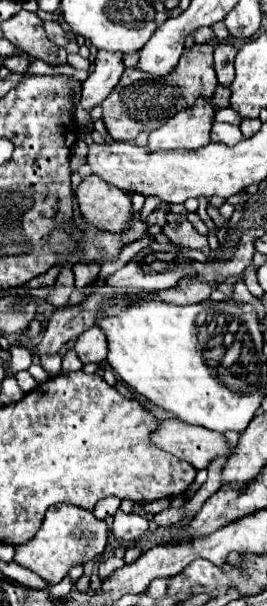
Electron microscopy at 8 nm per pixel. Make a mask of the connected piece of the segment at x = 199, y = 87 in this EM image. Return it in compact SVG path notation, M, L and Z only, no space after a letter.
M211 43L193 45L191 49L185 49L177 67L163 77L153 77L149 73L143 73L137 67L127 67L123 71L121 81L101 103L103 121L109 135L115 141L131 141L139 131L149 133L161 127L161 123L167 123L179 111L193 107L199 97L209 99L209 95L213 95L219 85L215 75L215 65L213 65L213 49L215 45Z

